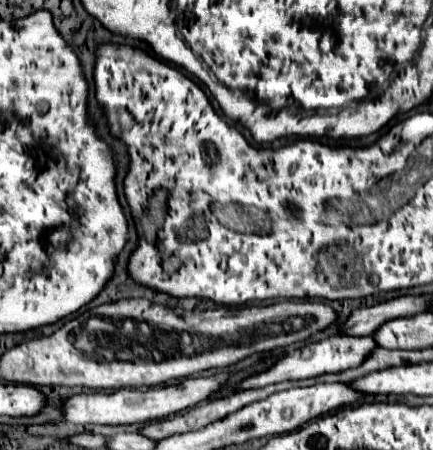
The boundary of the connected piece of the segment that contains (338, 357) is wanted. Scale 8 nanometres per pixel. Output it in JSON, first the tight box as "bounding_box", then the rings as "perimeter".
{"bounding_box":[240,335,378,389],"perimeter":[[[336,335],[336,337],[328,337],[316,343],[308,343],[300,349],[296,349],[294,353],[282,357],[274,367],[270,367],[264,373],[258,373],[246,381],[242,381],[240,389],[252,389],[252,387],[264,387],[270,383],[280,383],[286,379],[306,379],[306,377],[316,377],[316,375],[324,375],[324,373],[338,373],[338,371],[346,371],[346,369],[354,369],[358,365],[364,363],[366,355],[370,355],[370,351],[374,351],[378,347],[376,339],[366,335],[366,337],[352,337],[352,335]]]}

